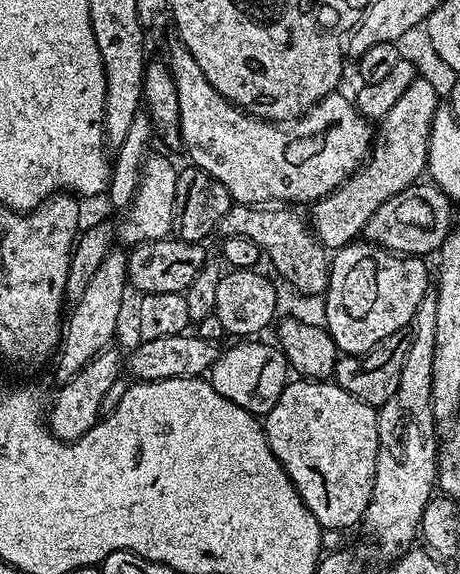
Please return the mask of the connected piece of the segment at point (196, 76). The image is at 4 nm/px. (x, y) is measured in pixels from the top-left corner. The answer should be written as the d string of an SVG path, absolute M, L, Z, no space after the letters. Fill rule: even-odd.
M172 42L167 52L171 55L171 77L177 86L179 138L182 147L187 147L187 156L191 159L188 161L194 167L205 170L205 174L213 174L213 178L217 178L217 182L229 190L234 203L307 206L340 188L348 176L366 161L373 147L373 124L358 111L350 95L342 96L342 91L336 90L303 113L300 119L290 122L261 120L258 116L248 116L243 109L217 94L217 90L209 86L209 78L201 74L201 66L197 66L193 54L189 54L184 44Z

